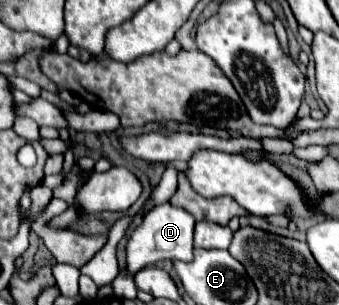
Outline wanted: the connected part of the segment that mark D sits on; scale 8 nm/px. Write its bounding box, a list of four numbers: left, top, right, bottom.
[127,202,195,275]

